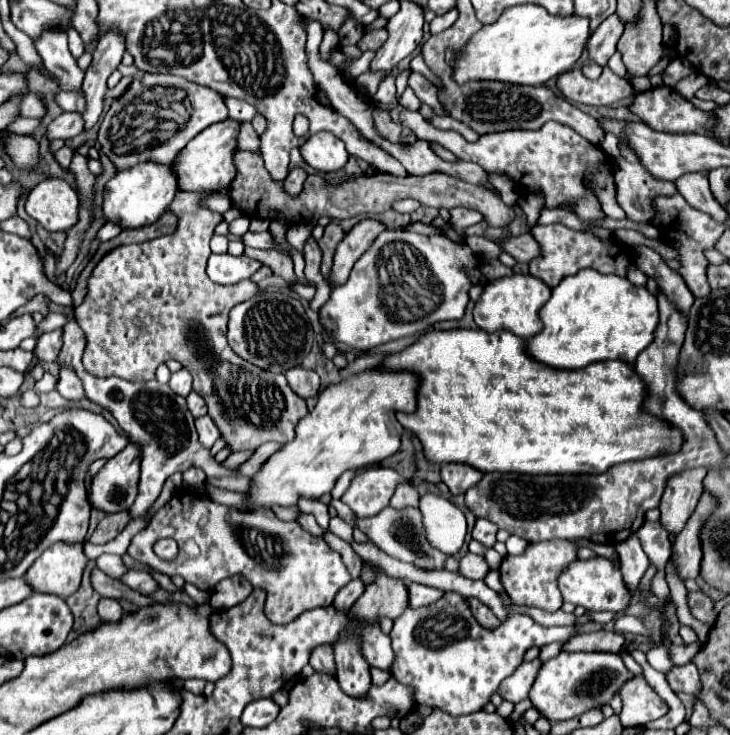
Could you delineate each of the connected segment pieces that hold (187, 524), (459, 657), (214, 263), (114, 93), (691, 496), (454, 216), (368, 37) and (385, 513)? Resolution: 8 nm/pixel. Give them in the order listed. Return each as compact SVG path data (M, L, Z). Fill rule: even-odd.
M186 488L178 490L176 496L172 496L172 500L168 500L168 504L164 504L152 516L150 524L132 538L128 554L134 560L144 562L144 564L152 566L154 570L158 570L158 572L162 572L166 576L176 576L178 574L186 582L192 582L194 586L198 586L204 592L212 592L214 586L220 580L224 580L226 576L242 574L242 576L246 576L250 580L252 586L266 590L268 598L266 598L264 614L272 624L278 624L278 626L290 624L292 620L296 620L306 610L322 608L322 606L332 604L336 592L352 580L346 566L342 564L340 554L334 552L326 544L324 538L316 538L316 536L308 534L306 530L302 530L300 524L282 522L282 520L278 520L274 516L272 510L238 512L238 510L222 506L222 504L218 504L214 500L202 500L202 498L198 498L198 494L194 494L192 490L186 490ZM160 538L174 538L178 542L180 554L178 554L178 558L174 562L164 562L152 552L154 542L160 540Z
M444 592L432 606L406 608L390 630L394 664L390 674L412 688L414 704L438 708L452 716L482 710L500 682L520 666L524 652L532 646L566 642L576 636L574 626L544 628L522 614L508 614L508 620L496 630L484 630L470 612L468 598L458 592Z
M212 254L208 260L208 276L216 284L236 284L240 280L250 278L262 264L256 260L248 260L246 256L230 256L230 254Z
M123 77L114 88L107 90L104 99L120 97L128 89L133 80L134 78L131 77Z
M696 468L692 472L680 472L668 480L668 488L660 502L660 524L670 536L678 536L696 510L698 498L704 492L704 476L704 468Z
M454 208L452 214L450 214L450 224L458 232L462 232L464 228L468 228L468 226L480 222L480 220L482 220L482 214L476 212L476 210L470 210L470 208Z
M386 28L374 30L374 32L366 32L366 34L362 36L362 40L358 42L358 48L360 48L360 50L378 50L378 48L386 42L386 38L388 38Z
M384 508L378 516L370 518L356 518L354 520L356 528L362 530L370 542L374 542L382 552L388 556L402 560L402 562L412 562L418 568L424 570L440 570L444 566L446 556L442 552L436 552L428 540L424 540L424 534L420 530L420 510L418 508L404 508L404 510L394 510L394 508Z

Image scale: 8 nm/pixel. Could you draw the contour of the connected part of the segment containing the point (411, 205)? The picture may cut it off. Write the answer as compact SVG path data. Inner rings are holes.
M398 200L398 202L392 204L392 210L394 210L394 212L400 212L400 214L410 214L410 212L414 212L418 206L420 206L418 200Z

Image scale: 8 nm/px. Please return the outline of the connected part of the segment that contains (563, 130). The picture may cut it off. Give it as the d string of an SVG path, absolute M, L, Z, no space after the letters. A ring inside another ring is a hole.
M396 106L390 110L390 118L394 122L400 122L402 126L410 128L418 138L428 140L428 142L438 142L450 152L454 152L460 160L468 160L474 164L480 164L486 170L498 170L508 174L518 186L532 188L536 192L544 194L546 208L556 208L564 202L574 202L574 210L582 220L596 220L602 218L604 212L600 208L600 202L596 196L584 186L584 170L588 166L596 166L604 162L604 152L602 148L590 144L584 140L580 134L572 132L572 128L548 122L538 130L524 132L494 132L494 134L484 134L478 142L470 144L466 142L458 132L446 132L430 126L424 122L420 112L406 110L404 106Z

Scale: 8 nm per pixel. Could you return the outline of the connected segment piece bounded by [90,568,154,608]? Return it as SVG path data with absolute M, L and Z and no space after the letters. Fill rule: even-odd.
M92 568L92 572L90 572L90 582L92 582L92 588L94 588L100 596L104 596L104 598L114 598L114 600L124 598L124 600L136 604L138 608L154 604L150 598L146 598L146 596L142 596L142 594L130 590L130 588L124 588L124 584L120 584L118 580L106 576L106 574L100 572L98 568Z

